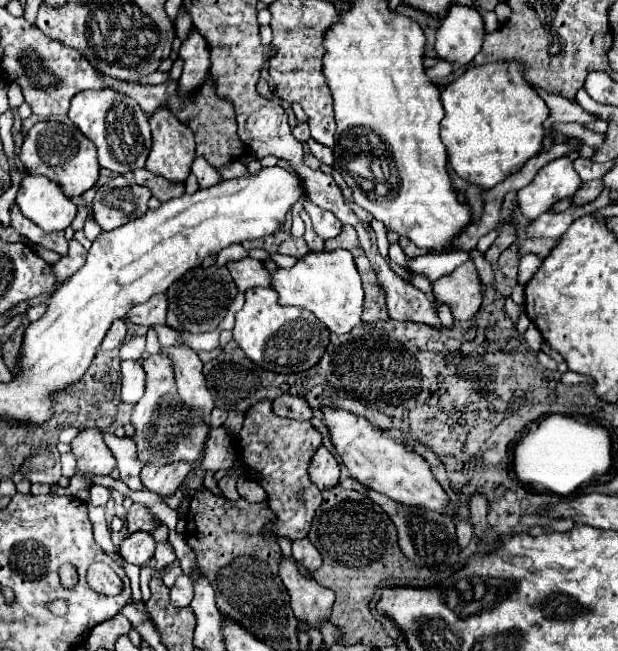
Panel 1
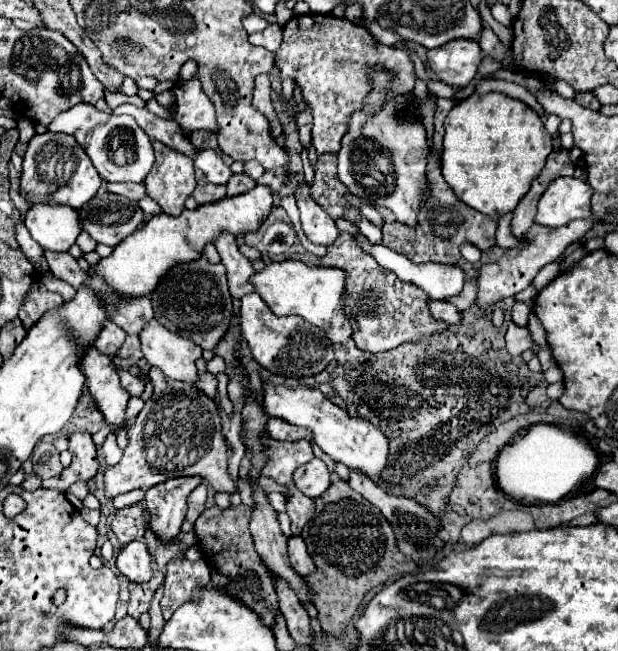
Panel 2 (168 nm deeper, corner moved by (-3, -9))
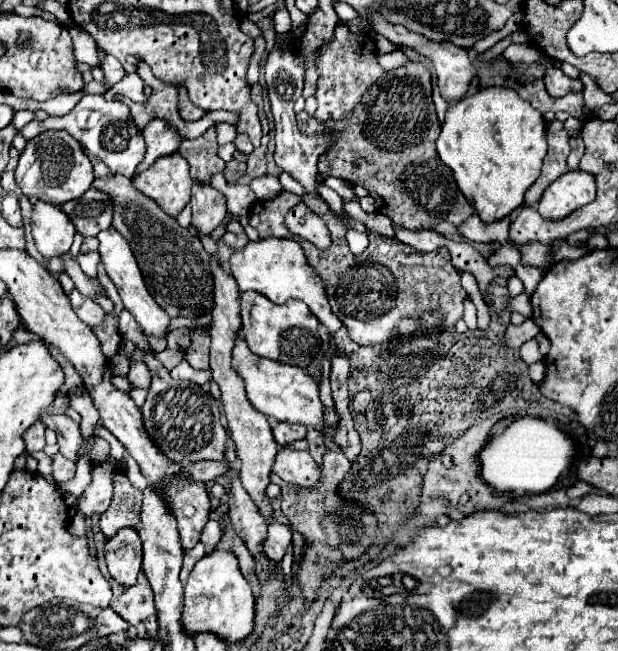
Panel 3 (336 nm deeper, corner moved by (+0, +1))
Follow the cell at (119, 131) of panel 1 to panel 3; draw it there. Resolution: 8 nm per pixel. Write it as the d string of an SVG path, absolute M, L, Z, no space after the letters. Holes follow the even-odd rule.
M85 94L77 106L65 116L49 116L45 120L31 120L21 134L31 140L33 136L45 130L67 130L75 140L79 140L91 156L101 158L113 174L123 174L133 178L137 164L145 156L145 140L141 138L141 130L135 126L133 118L127 118L127 106L123 102L107 102L103 96Z

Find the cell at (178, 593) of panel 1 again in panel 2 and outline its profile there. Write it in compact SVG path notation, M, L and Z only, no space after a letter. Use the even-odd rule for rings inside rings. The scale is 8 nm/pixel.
M172 558L166 570L164 596L160 600L164 620L168 620L174 614L174 610L178 610L184 602L190 600L192 588L204 586L208 582L210 582L210 570L206 560L190 562L190 560Z

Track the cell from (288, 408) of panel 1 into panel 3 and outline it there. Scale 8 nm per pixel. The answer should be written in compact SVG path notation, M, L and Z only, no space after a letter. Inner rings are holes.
M277 422L273 426L273 436L275 436L275 442L279 446L285 446L293 440L299 440L299 438L305 438L307 434L307 428L303 424L287 424L287 422Z

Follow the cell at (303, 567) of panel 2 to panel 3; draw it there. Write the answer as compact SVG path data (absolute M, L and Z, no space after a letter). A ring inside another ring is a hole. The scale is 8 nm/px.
M271 522L269 524L269 534L265 538L265 554L273 560L273 562L281 562L287 548L293 544L293 534L291 528L285 524L277 524Z

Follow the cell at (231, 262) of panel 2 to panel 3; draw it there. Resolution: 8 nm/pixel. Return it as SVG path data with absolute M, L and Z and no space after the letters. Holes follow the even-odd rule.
M193 184L193 194L191 194L191 228L199 236L209 236L215 228L219 228L227 216L227 206L225 206L225 196L217 192L213 186L203 186L203 184Z

